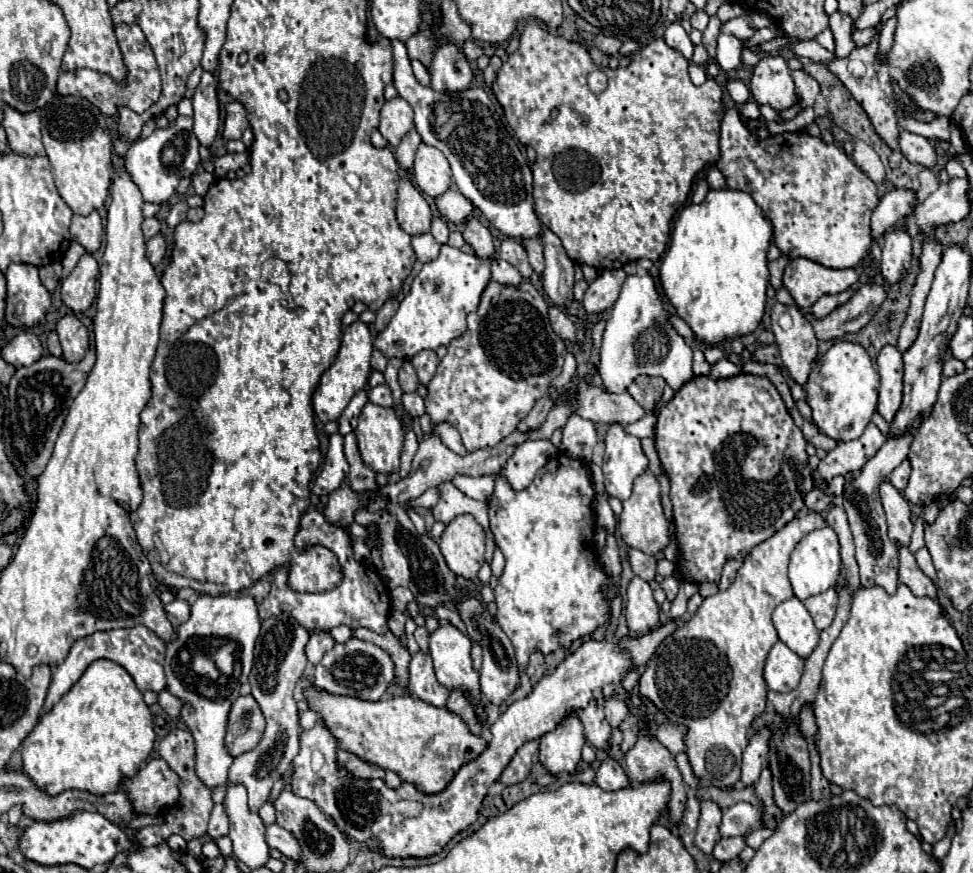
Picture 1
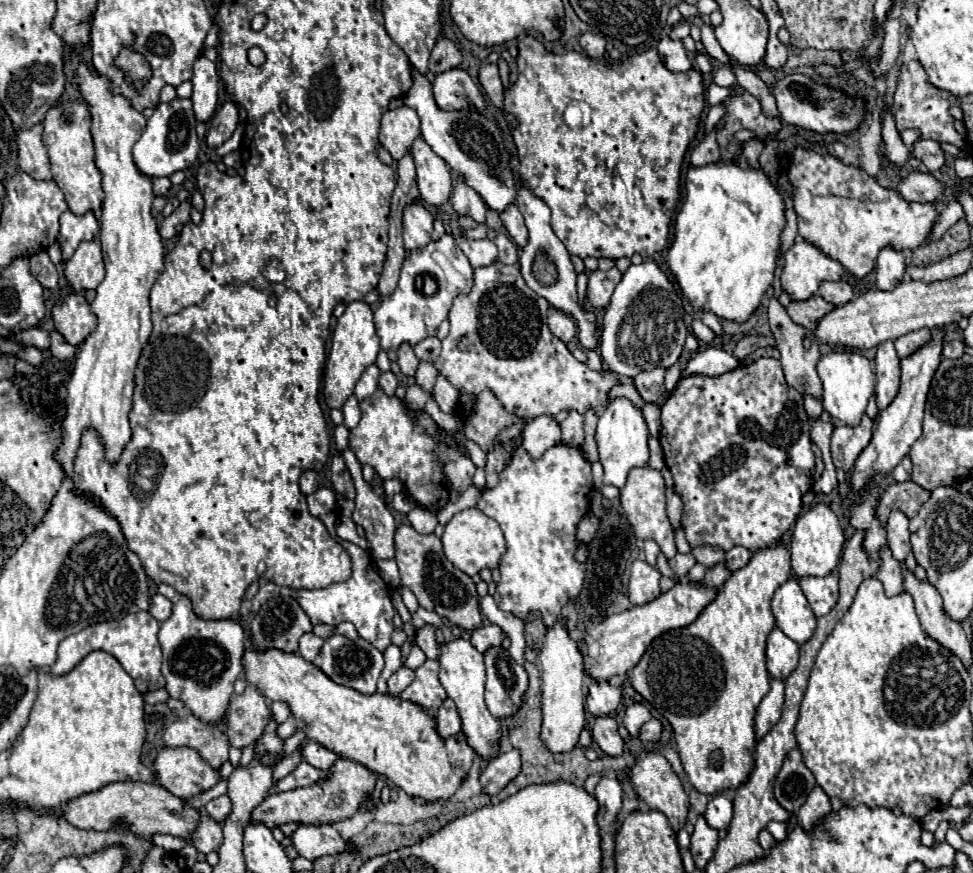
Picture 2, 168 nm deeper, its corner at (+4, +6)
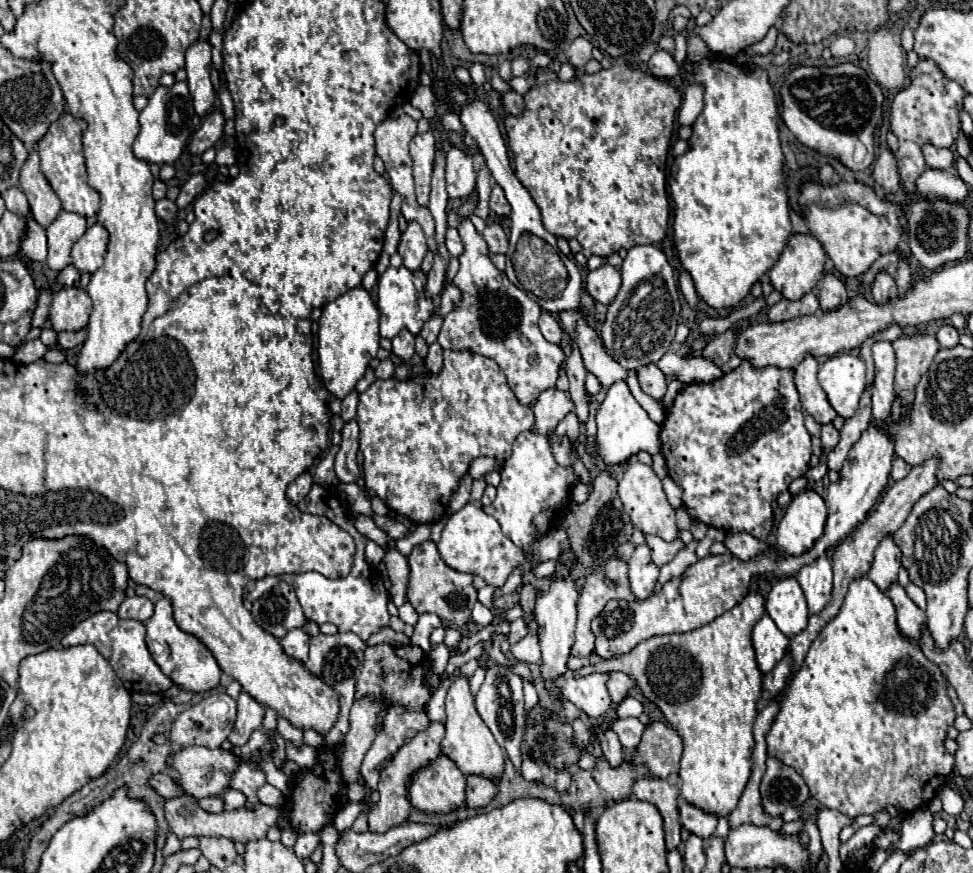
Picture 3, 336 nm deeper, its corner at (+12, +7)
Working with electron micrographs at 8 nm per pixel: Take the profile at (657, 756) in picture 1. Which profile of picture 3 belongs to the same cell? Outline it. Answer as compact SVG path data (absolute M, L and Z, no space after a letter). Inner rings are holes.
M638 779L634 795L658 807L664 819L666 849L672 851L680 845L680 819L678 819L678 787L666 779Z

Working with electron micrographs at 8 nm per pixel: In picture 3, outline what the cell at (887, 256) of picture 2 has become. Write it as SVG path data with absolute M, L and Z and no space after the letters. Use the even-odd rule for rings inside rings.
M880 273L876 277L876 281L872 283L872 295L874 295L874 301L878 305L882 305L882 303L886 303L890 299L896 299L898 297L898 291L896 291L894 279L888 273Z

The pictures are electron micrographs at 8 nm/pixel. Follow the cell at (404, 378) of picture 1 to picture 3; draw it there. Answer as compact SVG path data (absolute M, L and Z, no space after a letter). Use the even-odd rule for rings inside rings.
M402 329L392 339L392 353L402 361L410 361L410 357L414 355L414 335L408 329Z

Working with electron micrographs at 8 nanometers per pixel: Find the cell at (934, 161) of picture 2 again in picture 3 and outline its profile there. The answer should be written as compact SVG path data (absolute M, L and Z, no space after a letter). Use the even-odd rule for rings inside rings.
M934 145L924 147L924 157L926 157L926 165L930 169L944 169L944 171L952 169L954 161L956 161L956 155L952 149L940 149Z

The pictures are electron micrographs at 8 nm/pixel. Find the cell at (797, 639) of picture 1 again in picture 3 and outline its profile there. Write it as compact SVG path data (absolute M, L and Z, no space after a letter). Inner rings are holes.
M794 577L780 579L772 585L766 597L766 613L772 617L776 627L792 639L798 635L808 623L808 607L804 593Z

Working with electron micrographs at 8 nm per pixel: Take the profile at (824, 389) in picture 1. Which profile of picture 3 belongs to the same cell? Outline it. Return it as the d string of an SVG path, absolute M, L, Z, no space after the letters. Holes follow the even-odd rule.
M856 355L830 357L818 373L818 381L834 411L848 419L856 413L860 395L866 389L866 367Z

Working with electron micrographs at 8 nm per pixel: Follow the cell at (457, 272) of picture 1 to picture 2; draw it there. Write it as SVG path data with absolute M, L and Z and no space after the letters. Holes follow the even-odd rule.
M446 232L440 240L432 240L428 246L410 252L402 264L400 282L394 294L380 300L374 312L376 334L382 350L398 350L404 342L416 346L426 336L434 336L442 320L452 308L456 296L466 296L472 290L472 266L458 246L456 238Z

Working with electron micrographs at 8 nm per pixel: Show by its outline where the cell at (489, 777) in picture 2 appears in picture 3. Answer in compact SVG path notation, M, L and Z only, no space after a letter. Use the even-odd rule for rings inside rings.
M468 775L468 787L466 787L466 805L476 809L476 807L486 807L492 797L496 795L496 783L492 779L486 779L482 775Z

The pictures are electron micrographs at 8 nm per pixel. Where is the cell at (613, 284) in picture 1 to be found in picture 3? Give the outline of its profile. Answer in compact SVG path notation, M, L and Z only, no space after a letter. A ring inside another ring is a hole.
M602 265L594 271L588 273L586 277L586 291L598 301L598 303L612 303L612 299L616 297L618 289L620 289L620 271L614 269L612 265Z

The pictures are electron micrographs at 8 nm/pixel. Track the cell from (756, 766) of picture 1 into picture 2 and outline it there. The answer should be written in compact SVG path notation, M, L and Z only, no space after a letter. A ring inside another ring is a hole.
M772 680L770 682L770 692L762 698L758 710L756 710L756 720L754 720L754 730L756 730L756 740L760 742L770 728L780 720L780 708L784 704L784 682L782 680Z

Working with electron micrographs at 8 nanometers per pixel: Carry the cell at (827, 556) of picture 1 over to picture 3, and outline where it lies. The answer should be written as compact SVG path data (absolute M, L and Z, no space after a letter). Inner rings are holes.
M804 489L792 497L776 529L776 541L786 555L800 555L824 533L828 509L814 489Z

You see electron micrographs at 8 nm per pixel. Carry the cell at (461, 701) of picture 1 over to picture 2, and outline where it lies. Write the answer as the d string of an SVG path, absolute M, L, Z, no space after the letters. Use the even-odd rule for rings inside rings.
M446 698L442 702L442 706L436 710L436 722L438 722L438 734L442 738L454 736L462 730L462 722L460 722L460 714L456 710L456 704L452 698Z

